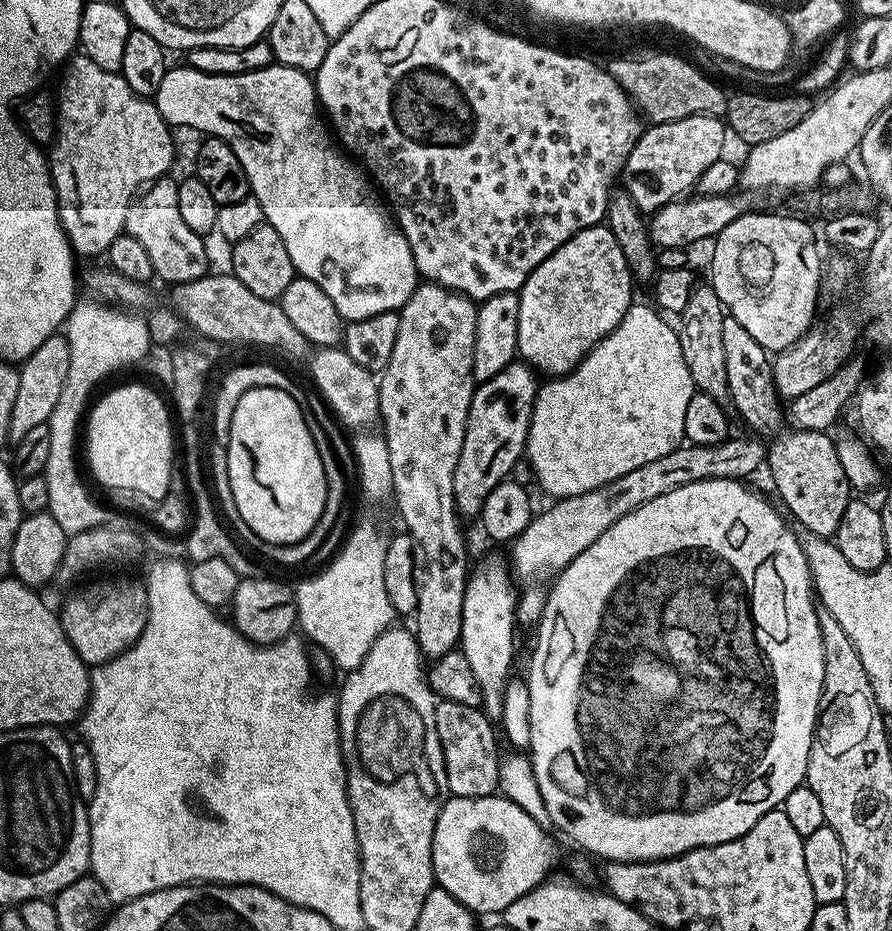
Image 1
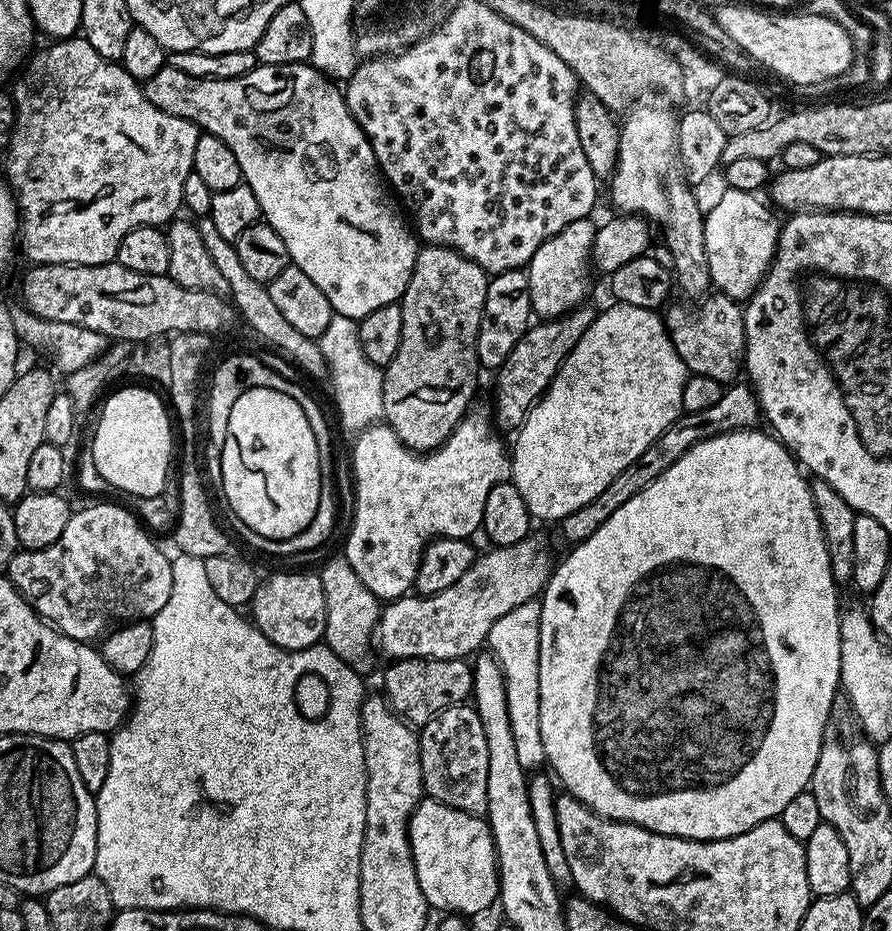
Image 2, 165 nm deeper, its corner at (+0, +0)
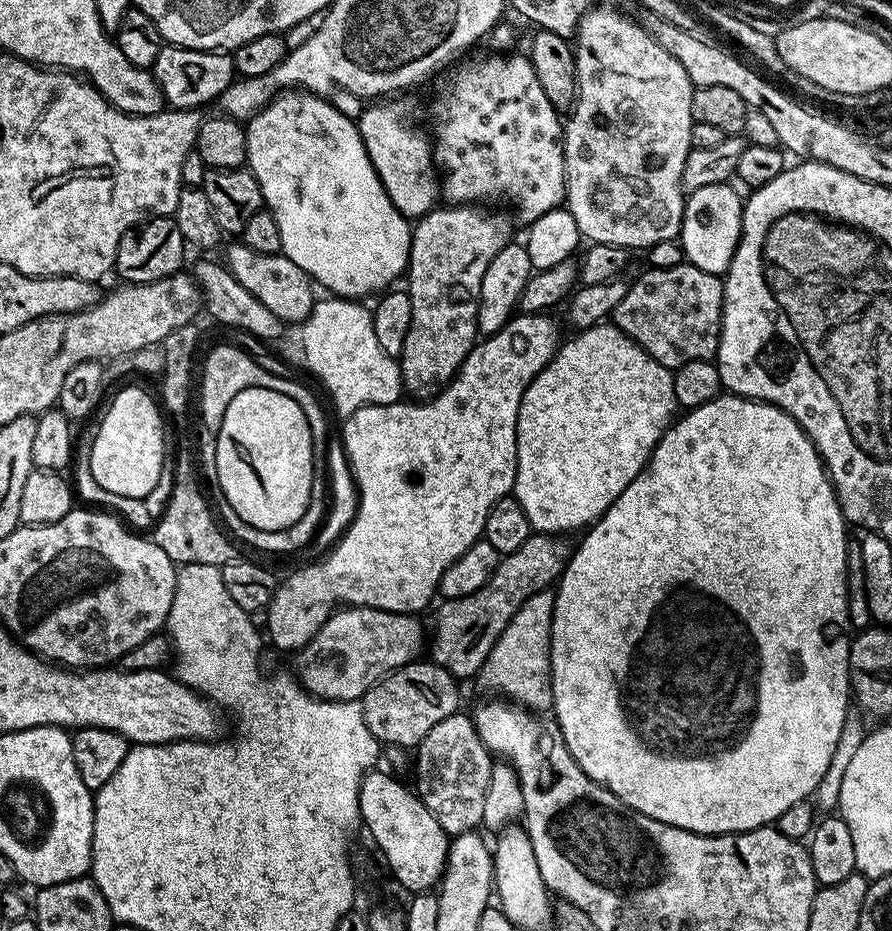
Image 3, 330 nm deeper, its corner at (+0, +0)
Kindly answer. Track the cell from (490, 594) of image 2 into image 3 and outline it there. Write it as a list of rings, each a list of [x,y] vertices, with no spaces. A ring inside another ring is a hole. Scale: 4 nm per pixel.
[[[344,606],[329,616],[327,622],[310,638],[305,648],[295,657],[295,675],[312,695],[324,700],[352,701],[363,699],[365,693],[394,669],[413,663],[420,651],[426,648],[426,628],[415,615],[406,612],[387,612],[377,608]]]

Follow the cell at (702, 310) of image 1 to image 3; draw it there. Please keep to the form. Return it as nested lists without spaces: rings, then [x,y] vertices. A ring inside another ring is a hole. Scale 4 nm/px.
[[[593,6],[580,19],[574,37],[576,54],[576,105],[564,124],[566,207],[574,214],[585,241],[643,249],[654,242],[679,237],[686,193],[682,190],[682,166],[692,151],[690,98],[693,84],[682,65],[666,54],[640,24],[612,8]]]

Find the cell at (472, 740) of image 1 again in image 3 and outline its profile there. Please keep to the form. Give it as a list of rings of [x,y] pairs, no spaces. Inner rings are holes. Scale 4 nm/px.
[[[459,712],[438,722],[416,748],[417,796],[430,810],[449,837],[475,831],[483,823],[486,790],[489,789],[494,763],[481,741],[471,715]]]

